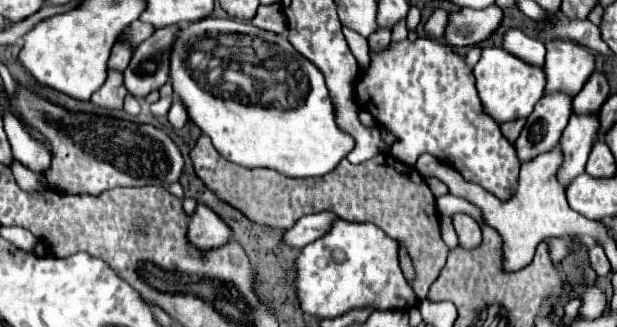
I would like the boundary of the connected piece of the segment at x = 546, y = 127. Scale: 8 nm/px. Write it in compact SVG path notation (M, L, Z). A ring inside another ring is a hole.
M564 92L546 94L534 106L534 112L528 116L528 122L516 140L518 158L522 162L532 160L534 156L548 152L560 140L568 120L572 116L572 96Z

